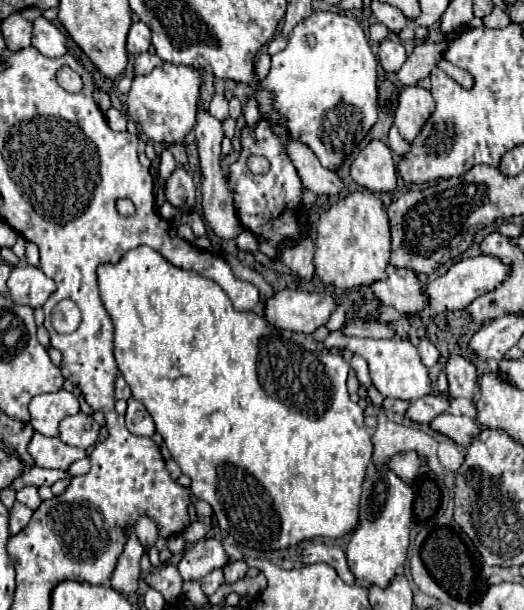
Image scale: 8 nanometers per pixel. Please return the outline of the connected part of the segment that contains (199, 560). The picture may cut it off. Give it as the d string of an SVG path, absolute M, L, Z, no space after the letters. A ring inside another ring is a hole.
M216 538L198 540L180 560L178 572L182 580L200 580L214 568L222 568L228 564L228 556Z

